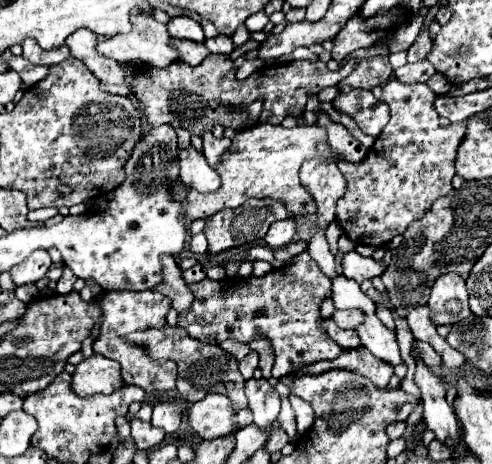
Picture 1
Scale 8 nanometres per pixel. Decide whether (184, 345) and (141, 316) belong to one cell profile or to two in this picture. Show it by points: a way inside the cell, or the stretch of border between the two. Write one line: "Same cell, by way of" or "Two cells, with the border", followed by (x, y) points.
Two cells, with the border (167, 323), (162, 329), (148, 328), (144, 331), (137, 331), (131, 333), (131, 335), (126, 336), (127, 340)

